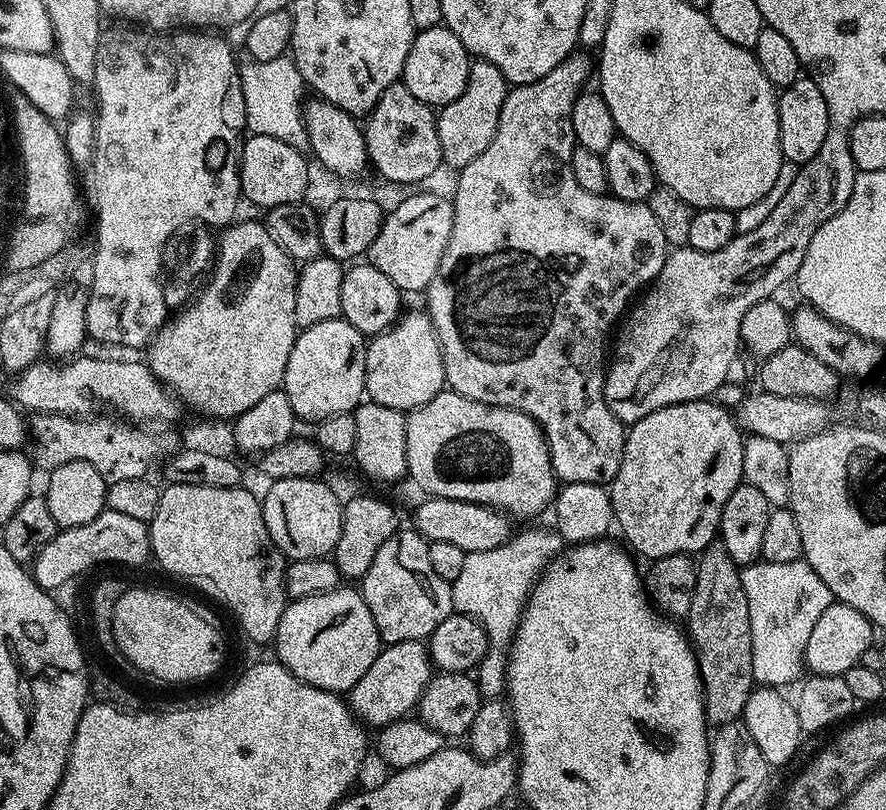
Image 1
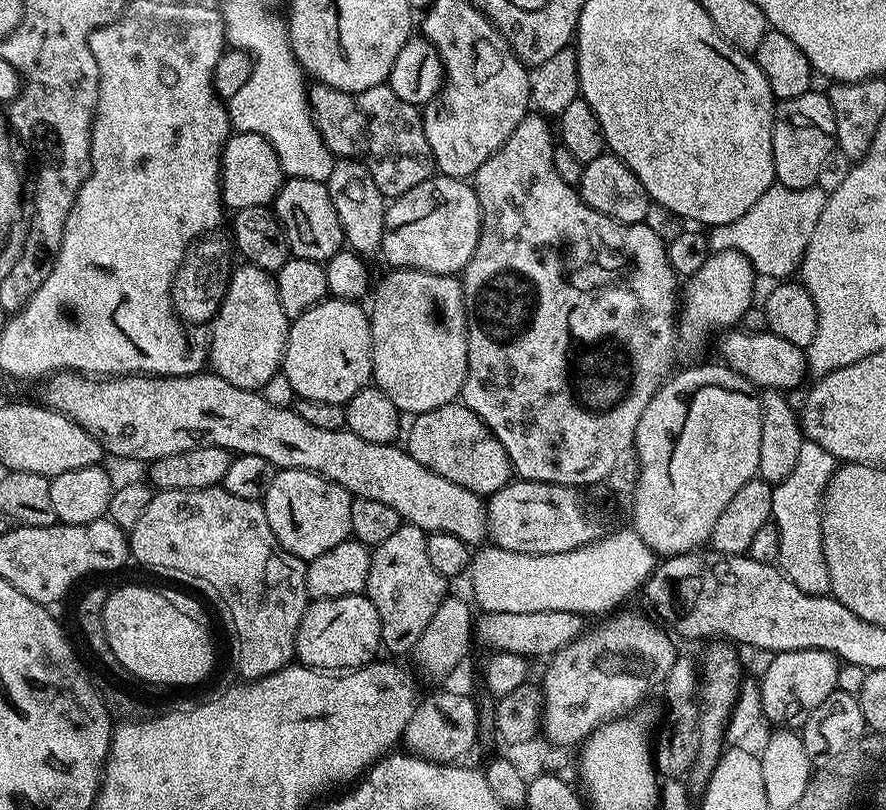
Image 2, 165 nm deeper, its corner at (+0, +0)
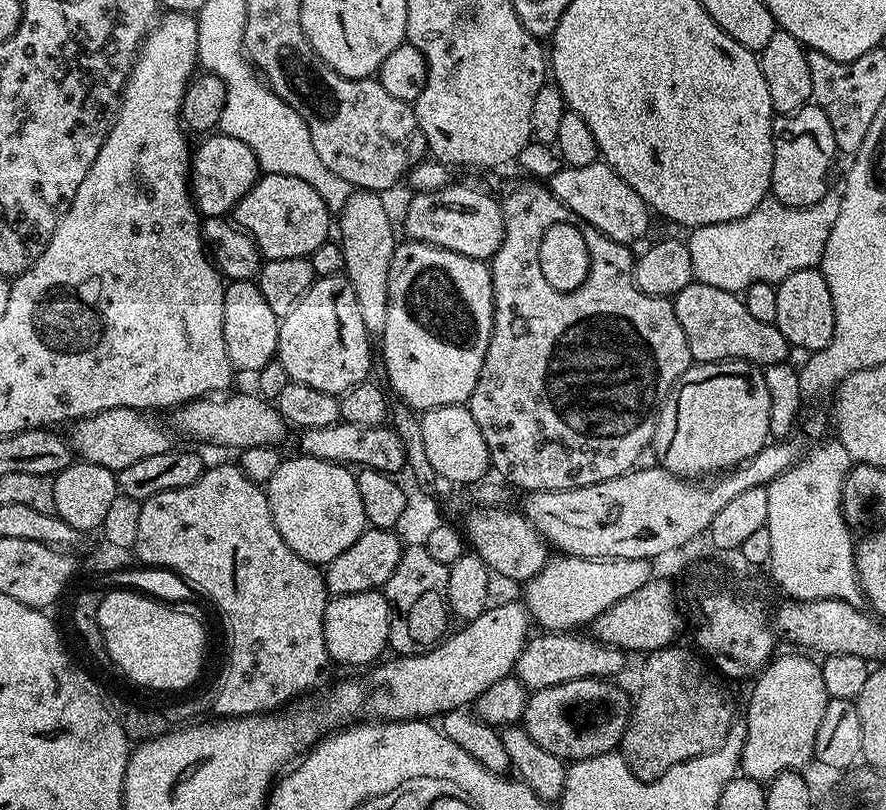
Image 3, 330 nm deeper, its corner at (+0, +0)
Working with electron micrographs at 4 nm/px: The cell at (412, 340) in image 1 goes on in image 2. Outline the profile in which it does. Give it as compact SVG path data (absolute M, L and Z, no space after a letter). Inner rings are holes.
M412 268L392 270L387 274L389 276L377 288L375 285L370 296L370 301L372 300L372 308L370 307L370 319L372 321L372 380L375 387L381 388L386 394L386 398L390 398L390 402L394 402L394 406L402 414L429 412L435 408L441 408L453 403L461 395L466 370L468 369L468 363L466 362L466 354L468 353L468 318L464 314L464 295L460 289L459 279L456 276L438 276L429 272L415 272Z

